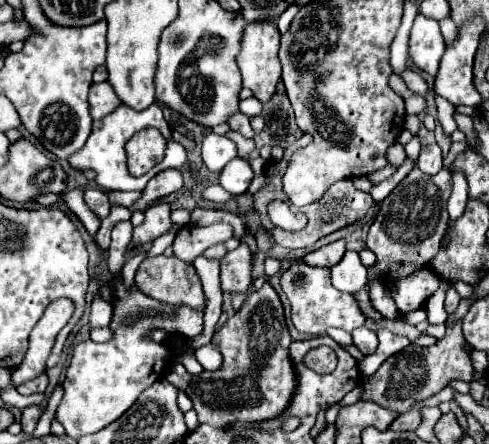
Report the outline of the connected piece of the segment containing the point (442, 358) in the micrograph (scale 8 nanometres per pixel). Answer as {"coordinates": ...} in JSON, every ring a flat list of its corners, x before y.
{"coordinates":[[457,321,455,325,447,325,447,335,431,347,421,349,421,347,409,345,407,349,389,357,369,377,369,383,365,387,363,397,373,399,373,403,377,403,385,409,405,413,411,407,411,403,439,393,443,387,449,385,451,379,461,379,461,381,469,383,473,379,473,365,471,365,469,355,463,349,465,341,463,341,459,325,461,325,461,321]]}

